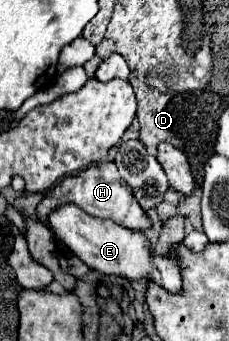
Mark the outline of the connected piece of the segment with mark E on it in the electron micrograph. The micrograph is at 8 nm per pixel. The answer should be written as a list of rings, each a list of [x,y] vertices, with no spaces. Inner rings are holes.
[[[65,203],[59,209],[55,209],[47,217],[47,225],[53,229],[55,237],[59,241],[63,241],[87,267],[91,267],[99,273],[121,275],[121,277],[135,279],[135,281],[147,277],[147,279],[163,285],[171,293],[179,293],[179,289],[181,289],[177,259],[171,257],[169,253],[165,253],[161,257],[153,257],[147,237],[139,231],[121,227],[121,225],[113,223],[111,219],[97,219],[97,217],[85,213],[83,209],[79,209],[75,203]]]

